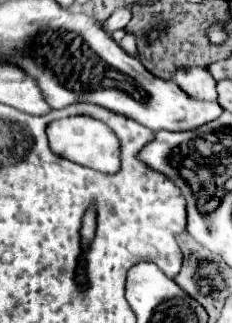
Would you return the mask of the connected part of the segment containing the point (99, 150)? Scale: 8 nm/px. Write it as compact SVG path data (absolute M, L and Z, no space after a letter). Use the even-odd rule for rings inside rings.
M74 115L74 117L64 117L58 121L52 121L48 125L48 139L50 139L50 149L68 161L96 169L100 173L116 173L118 171L120 141L106 123L102 123L94 117Z

